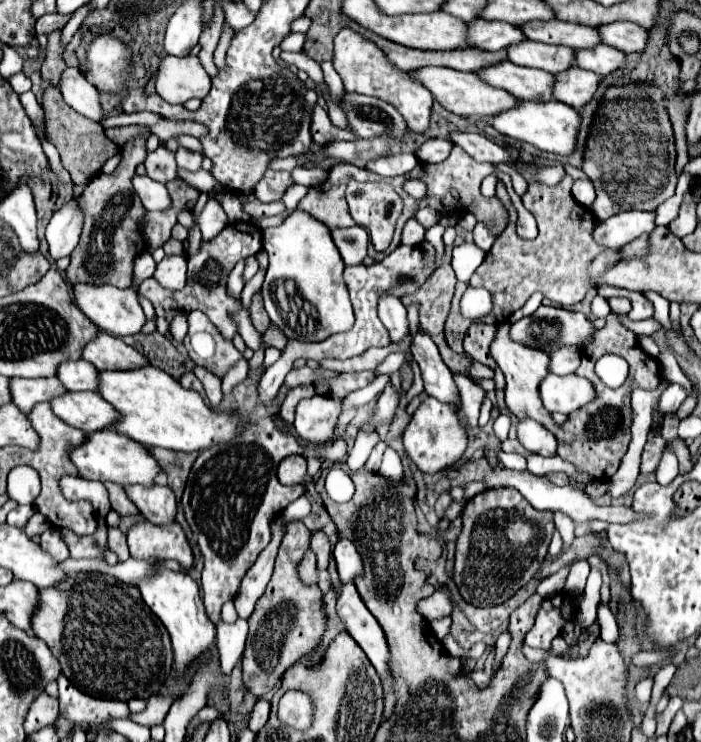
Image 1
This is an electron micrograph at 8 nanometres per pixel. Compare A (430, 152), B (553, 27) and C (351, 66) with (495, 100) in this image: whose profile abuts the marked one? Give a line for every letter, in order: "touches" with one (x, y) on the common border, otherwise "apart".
A: apart
B: apart
C: touches (422, 84)

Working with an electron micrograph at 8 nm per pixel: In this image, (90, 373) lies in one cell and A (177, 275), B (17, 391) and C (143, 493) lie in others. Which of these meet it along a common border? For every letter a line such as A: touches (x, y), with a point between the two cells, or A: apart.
A: apart
B: touches (62, 383)
C: apart

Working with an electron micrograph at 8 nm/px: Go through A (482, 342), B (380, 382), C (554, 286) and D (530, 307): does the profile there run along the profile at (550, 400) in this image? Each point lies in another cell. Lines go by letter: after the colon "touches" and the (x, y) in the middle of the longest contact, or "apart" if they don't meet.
A: apart
B: apart
C: apart
D: apart

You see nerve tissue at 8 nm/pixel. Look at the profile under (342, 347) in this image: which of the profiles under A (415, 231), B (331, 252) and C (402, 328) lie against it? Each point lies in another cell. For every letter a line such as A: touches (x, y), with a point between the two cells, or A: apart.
A: touches (409, 244)
B: touches (352, 308)
C: touches (380, 318)

